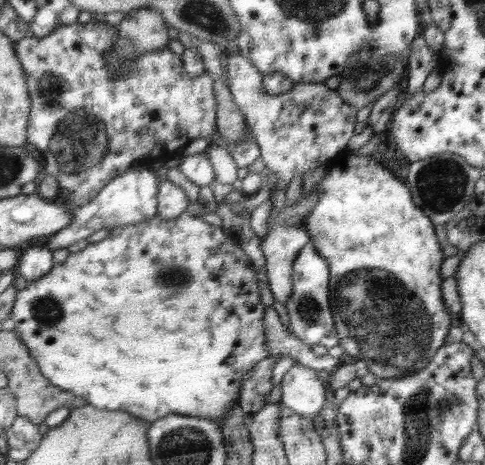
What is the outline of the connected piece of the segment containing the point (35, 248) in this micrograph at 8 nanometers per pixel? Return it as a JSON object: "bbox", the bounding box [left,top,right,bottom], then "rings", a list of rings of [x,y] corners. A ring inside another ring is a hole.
{"bbox":[17,242,54,284],"rings":[[[38,242],[31,243],[17,263],[18,276],[23,276],[27,284],[40,280],[54,265],[52,253],[47,246],[42,246]]]}

